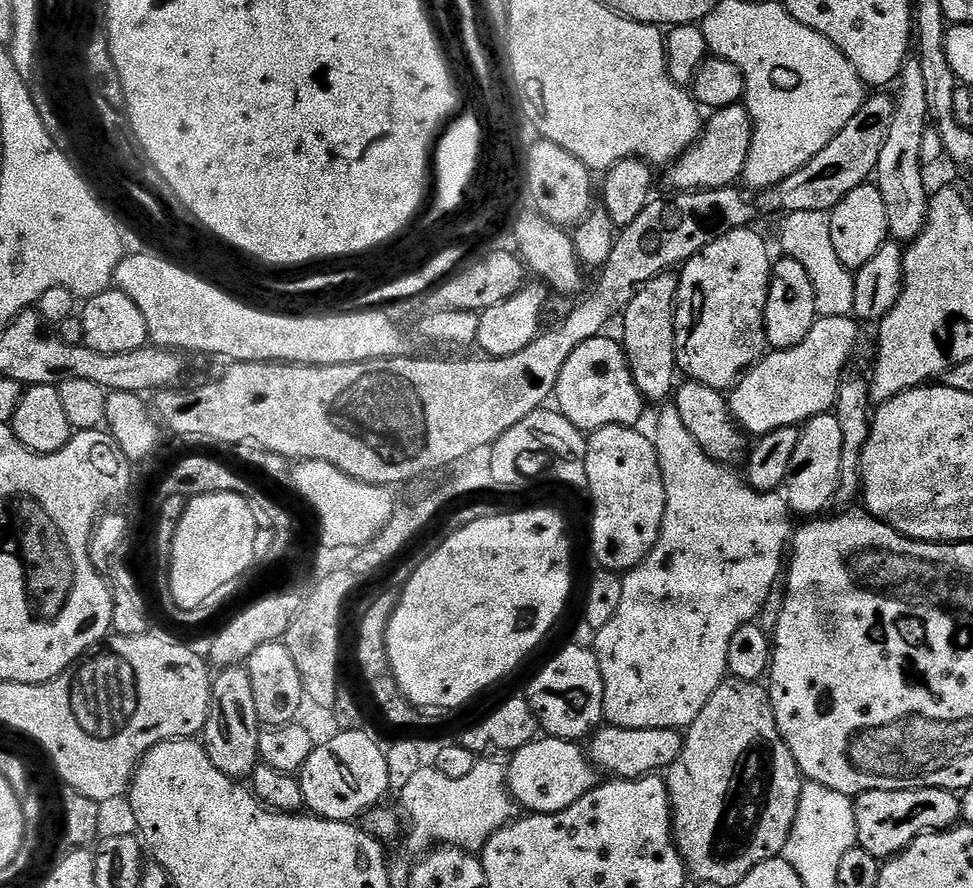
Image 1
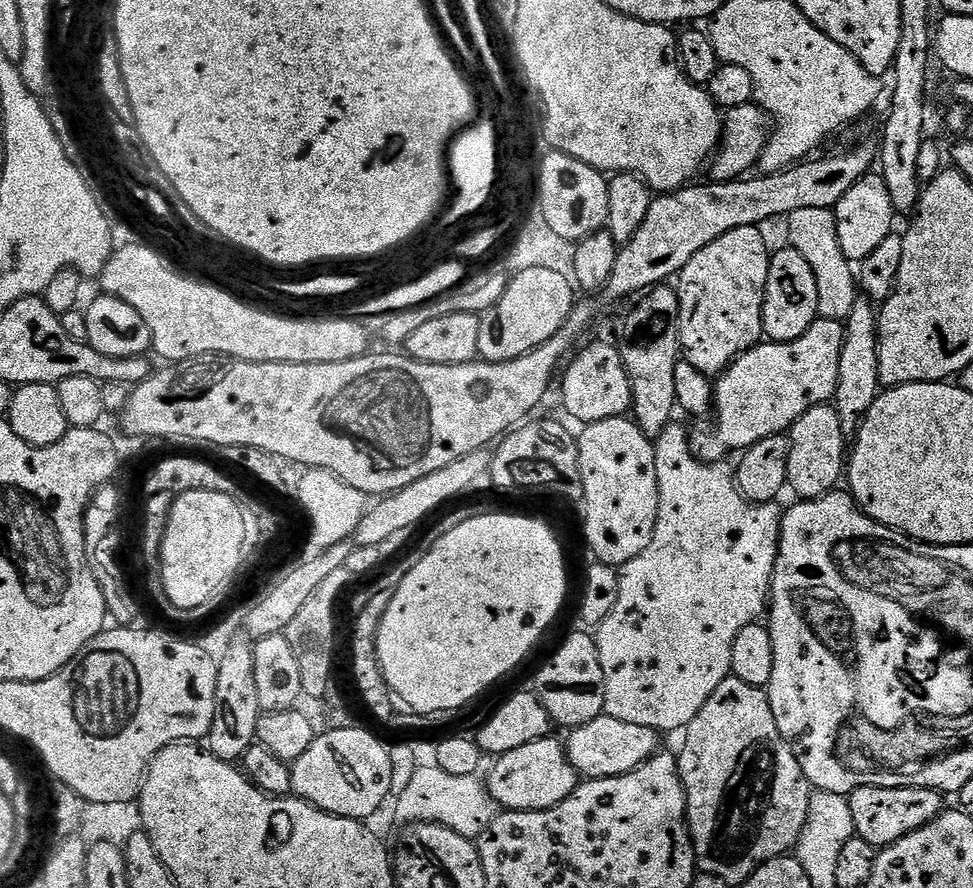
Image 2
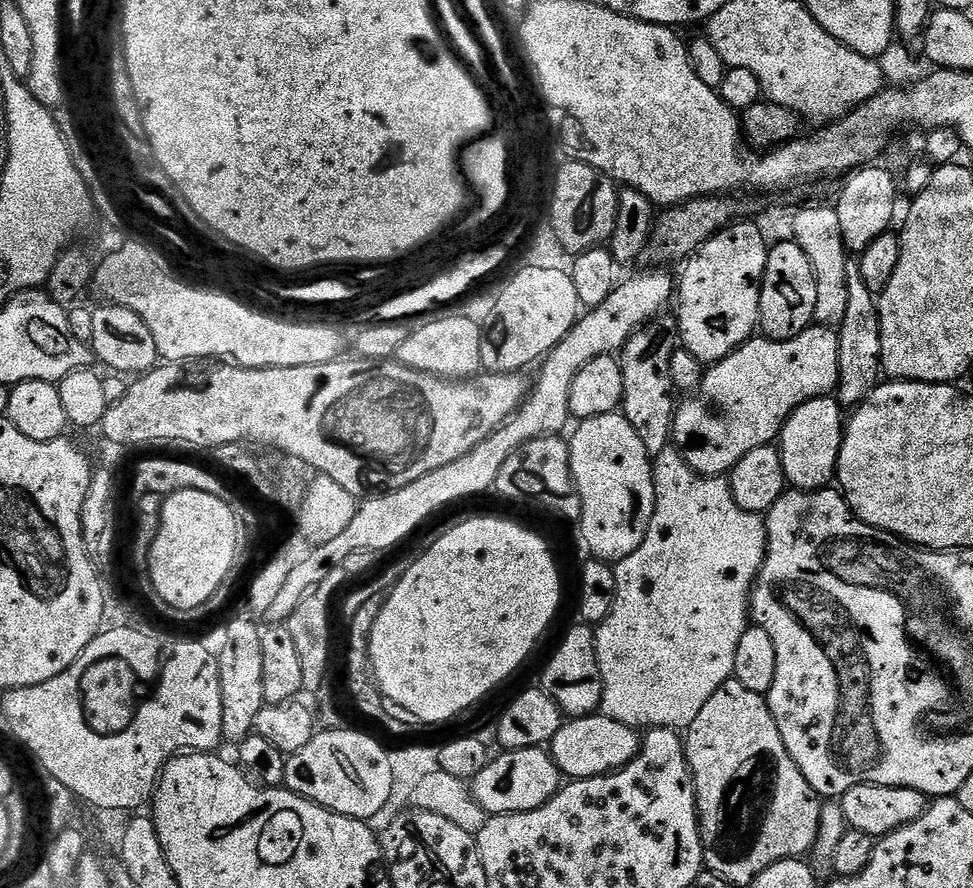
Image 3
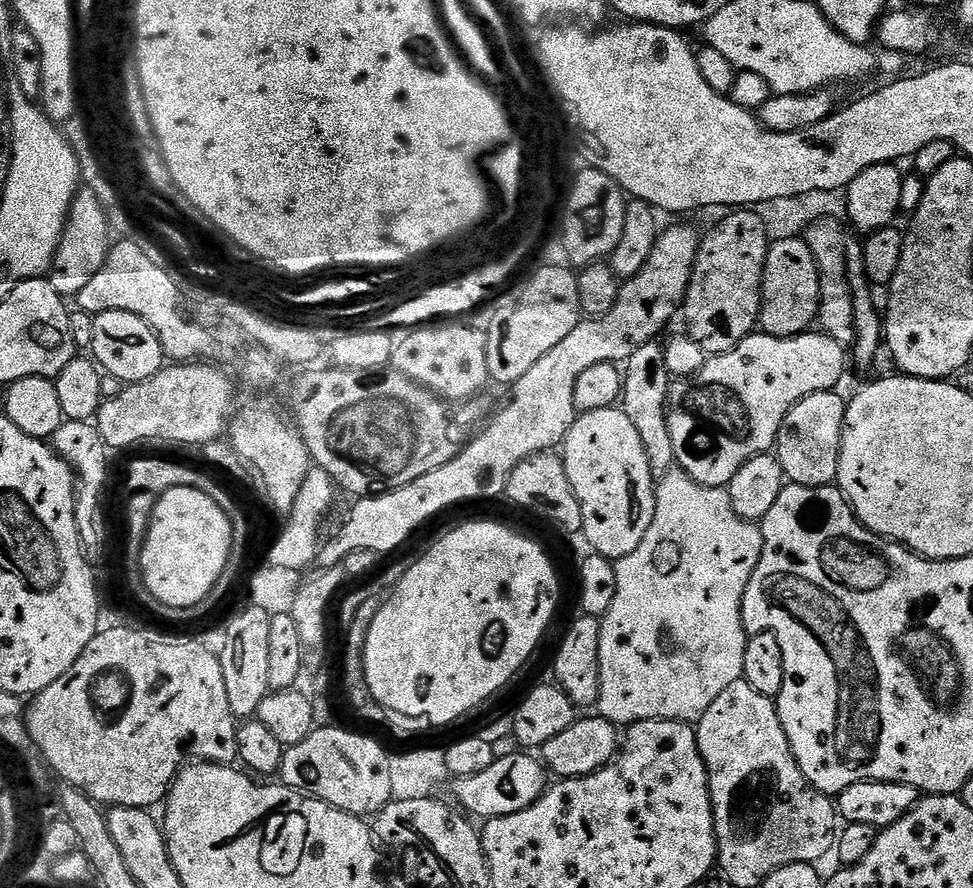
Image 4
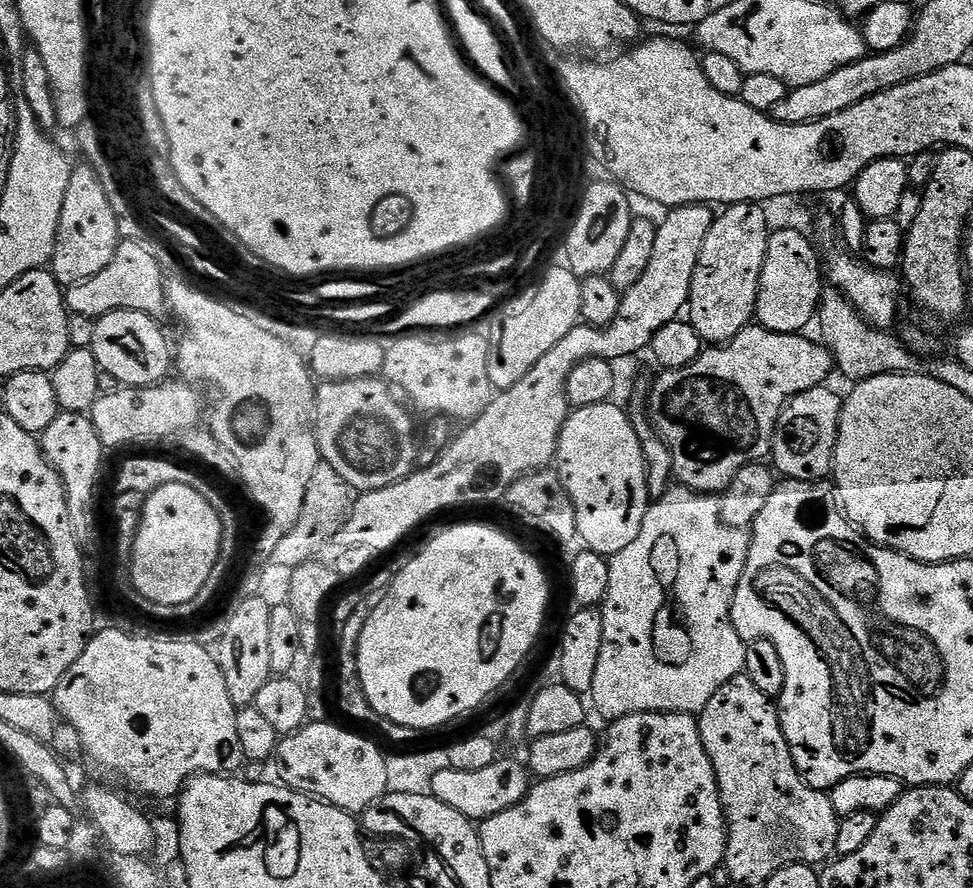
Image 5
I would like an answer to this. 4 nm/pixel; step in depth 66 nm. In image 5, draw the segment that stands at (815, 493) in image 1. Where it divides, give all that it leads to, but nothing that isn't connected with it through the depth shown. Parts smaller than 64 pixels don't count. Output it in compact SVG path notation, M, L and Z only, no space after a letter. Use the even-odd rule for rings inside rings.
M821 386L798 394L784 407L784 413L776 423L770 453L771 463L781 477L820 482L831 473L832 459L836 453L836 435L840 429L841 403L841 393L831 392L828 386Z

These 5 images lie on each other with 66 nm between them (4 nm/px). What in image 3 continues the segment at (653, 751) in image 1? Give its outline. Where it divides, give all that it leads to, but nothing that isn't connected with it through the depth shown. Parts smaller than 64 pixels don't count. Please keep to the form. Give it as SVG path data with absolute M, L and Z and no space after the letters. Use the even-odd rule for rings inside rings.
M603 714L578 716L565 722L554 734L550 751L552 761L569 781L585 780L619 772L642 751L642 736L637 729Z

